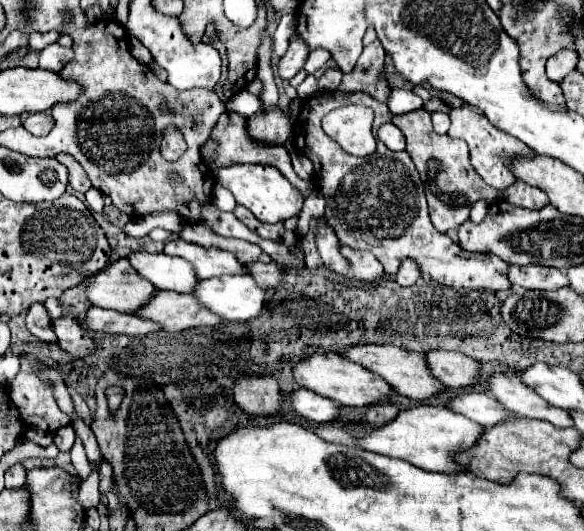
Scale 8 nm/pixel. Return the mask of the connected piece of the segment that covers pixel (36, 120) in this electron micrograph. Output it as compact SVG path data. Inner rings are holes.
M46 112L30 114L30 116L26 116L22 126L28 132L32 132L34 136L46 136L52 130L52 126L54 126L54 118L50 118L50 114L46 114Z

